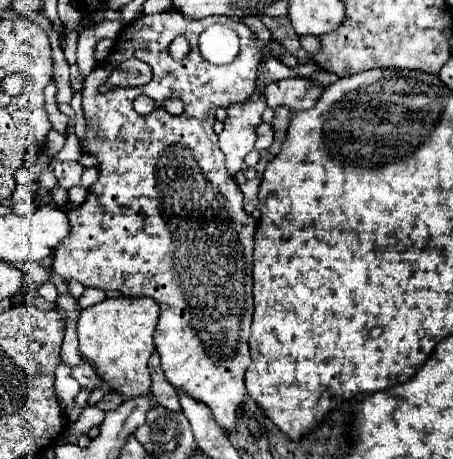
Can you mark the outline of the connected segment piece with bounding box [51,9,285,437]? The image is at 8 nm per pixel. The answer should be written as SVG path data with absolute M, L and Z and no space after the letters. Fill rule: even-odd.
M169 9L169 11L163 11L163 13L155 13L155 15L139 15L135 21L131 21L123 31L121 35L117 37L119 41L115 41L115 47L111 51L111 55L97 63L95 69L91 71L91 75L85 79L83 83L83 113L85 113L85 123L87 123L87 135L85 135L85 147L91 155L95 155L99 159L99 179L97 183L93 183L89 187L89 193L87 193L87 199L83 201L83 205L75 207L69 211L69 221L71 221L71 235L55 249L53 253L53 265L51 265L51 271L55 271L59 277L63 277L65 281L79 281L83 283L85 287L97 287L101 291L119 291L121 295L125 297L135 297L135 295L147 295L147 297L153 297L159 307L161 307L161 317L159 317L159 325L157 325L157 333L155 333L155 347L157 347L157 353L161 355L161 369L167 377L167 381L177 389L177 391L183 391L187 393L189 397L193 397L195 401L207 405L213 413L213 419L217 421L217 425L221 427L221 431L229 437L233 433L237 433L237 411L241 409L241 401L245 401L247 397L247 391L245 391L245 369L251 365L251 349L249 349L249 335L251 335L251 317L253 317L253 277L251 277L251 267L253 267L253 235L255 235L255 229L257 229L257 223L253 219L251 213L247 213L243 209L243 193L241 189L237 187L237 183L233 181L233 177L229 177L227 169L225 169L225 155L221 153L219 145L217 145L217 133L213 131L213 125L215 125L215 111L217 107L229 107L233 103L241 103L241 101L247 101L255 87L257 87L257 77L259 77L259 67L263 65L265 61L265 51L269 51L271 55L275 55L279 59L279 53L285 51L285 47L271 39L269 45L265 49L257 47L257 35L243 23L243 21L233 21L233 19L227 19L227 17L219 17L219 15L213 15L213 17L203 17L201 21L189 21L189 17L181 15L181 11L175 11L175 9ZM211 23L227 23L231 25L239 39L241 39L241 53L235 57L235 61L231 65L211 65L209 61L205 61L199 53L199 45L197 45L197 37L199 33L209 27ZM175 37L187 37L189 39L189 45L191 45L191 51L189 55L183 59L183 61L175 61L171 59L169 55L169 43L175 39ZM131 57L139 57L141 61L149 63L149 67L153 69L153 79L143 85L143 87L117 87L109 93L99 93L99 85L105 83L105 79L109 77L111 69L115 69L117 65L121 65L125 59L131 59ZM139 95L147 95L155 101L155 109L149 113L149 115L139 115L135 109L133 109L133 101L139 97ZM167 99L181 99L185 109L181 115L171 115L167 109L165 109L165 101Z

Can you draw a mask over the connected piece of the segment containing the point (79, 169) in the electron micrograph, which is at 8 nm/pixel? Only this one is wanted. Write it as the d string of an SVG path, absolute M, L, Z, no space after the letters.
M59 159L51 161L51 169L53 169L59 185L65 187L65 189L71 189L73 185L79 185L81 175L85 171L85 167L79 161L59 161Z

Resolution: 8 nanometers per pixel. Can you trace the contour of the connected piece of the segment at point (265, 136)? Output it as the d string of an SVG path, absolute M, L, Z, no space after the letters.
M261 123L261 125L257 127L257 143L255 143L255 149L257 149L257 151L269 149L271 143L273 143L273 137L275 137L273 127L271 127L269 123Z

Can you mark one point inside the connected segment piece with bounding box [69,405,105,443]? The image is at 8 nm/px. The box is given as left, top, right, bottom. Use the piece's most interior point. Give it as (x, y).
(91, 417)

